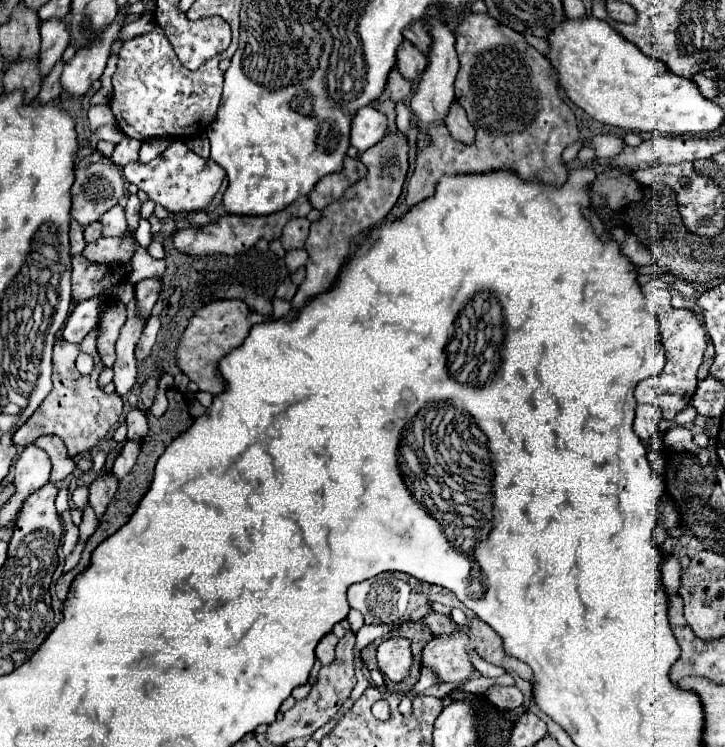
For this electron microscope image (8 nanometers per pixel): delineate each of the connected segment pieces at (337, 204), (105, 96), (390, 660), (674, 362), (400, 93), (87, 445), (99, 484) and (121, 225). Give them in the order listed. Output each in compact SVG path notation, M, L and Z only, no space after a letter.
M399 130L387 132L383 140L377 142L377 146L371 146L361 154L361 162L367 166L367 174L355 182L355 186L349 186L343 194L343 198L331 202L323 208L321 218L311 224L309 238L305 242L305 250L309 254L309 260L305 264L307 278L299 286L295 298L291 300L293 308L299 310L311 296L321 294L333 286L337 280L337 274L345 260L349 258L349 244L351 238L355 238L359 232L371 228L373 224L381 222L389 210L395 206L397 198L401 196L405 174L409 170L409 144L407 136Z
M113 53L108 59L106 68L100 78L102 86L99 91L97 91L90 100L90 104L108 104L113 95L113 86L111 81L111 76L116 70L116 65L118 61L118 53Z
M389 638L377 648L377 664L391 682L401 682L407 676L411 662L413 656L405 638Z
M655 290L647 296L647 310L653 312L661 326L663 344L667 350L667 364L661 370L659 376L651 376L637 384L635 388L635 400L639 404L653 404L661 410L665 420L673 420L689 402L697 388L697 368L703 362L705 346L707 346L707 332L701 324L701 320L683 308L673 308L671 294L667 290Z
M393 66L393 70L391 70L383 94L385 94L385 100L393 100L393 102L401 102L401 100L409 98L409 94L411 94L411 82L405 80L399 74L397 66Z
M95 326L79 344L69 344L69 342L55 342L55 352L53 352L53 390L49 396L43 400L43 404L37 408L37 412L13 434L13 442L17 446L27 446L29 442L35 442L41 436L55 434L59 436L69 450L69 456L83 454L99 444L101 438L115 426L123 412L123 402L119 394L105 394L97 386L97 378L103 370L103 362L95 362L95 370L89 376L83 376L75 368L75 358L81 352L91 354L93 358L99 358L97 354L97 330Z
M103 472L91 482L91 486L89 486L89 506L95 510L97 518L103 516L103 510L107 508L115 490L117 490L117 476L113 472Z
M117 204L109 212L105 212L101 222L103 222L103 236L123 236L123 232L127 230L125 210L121 204Z

